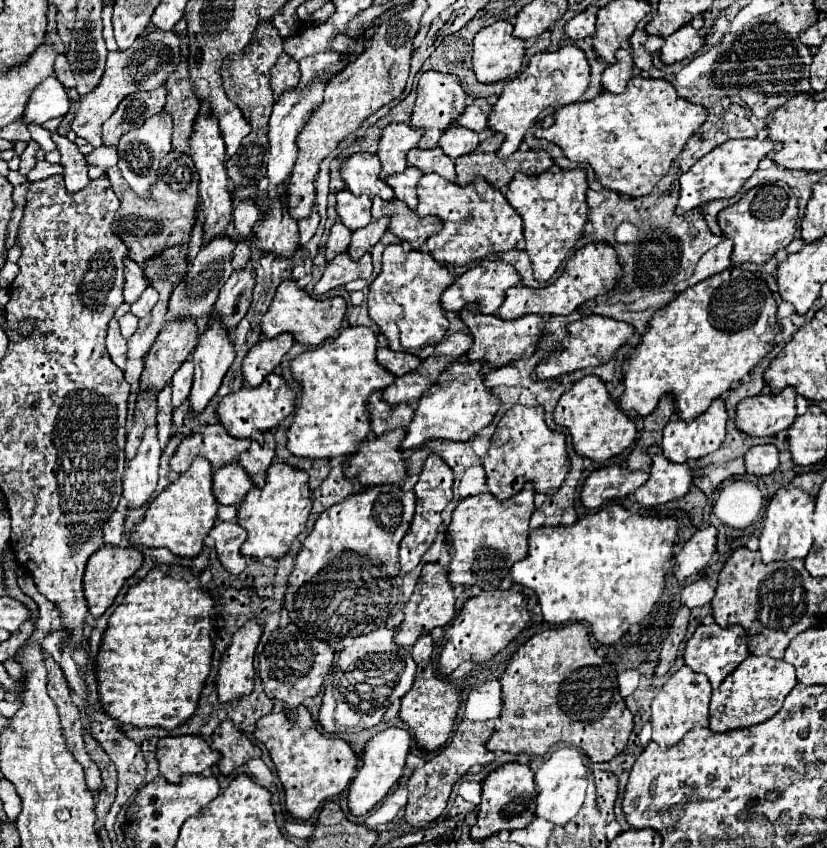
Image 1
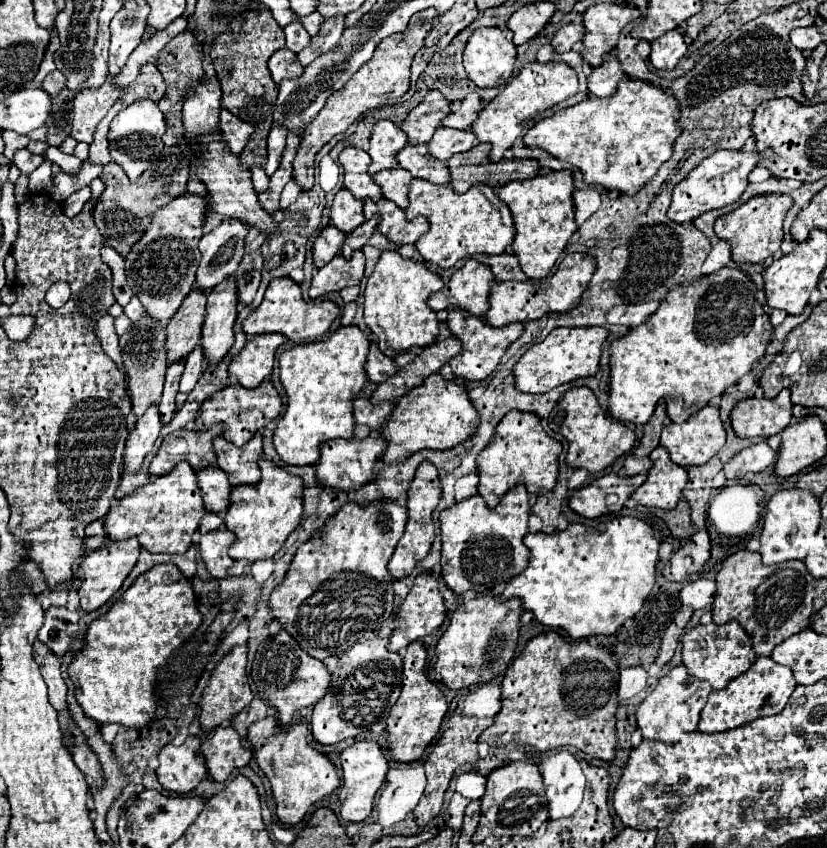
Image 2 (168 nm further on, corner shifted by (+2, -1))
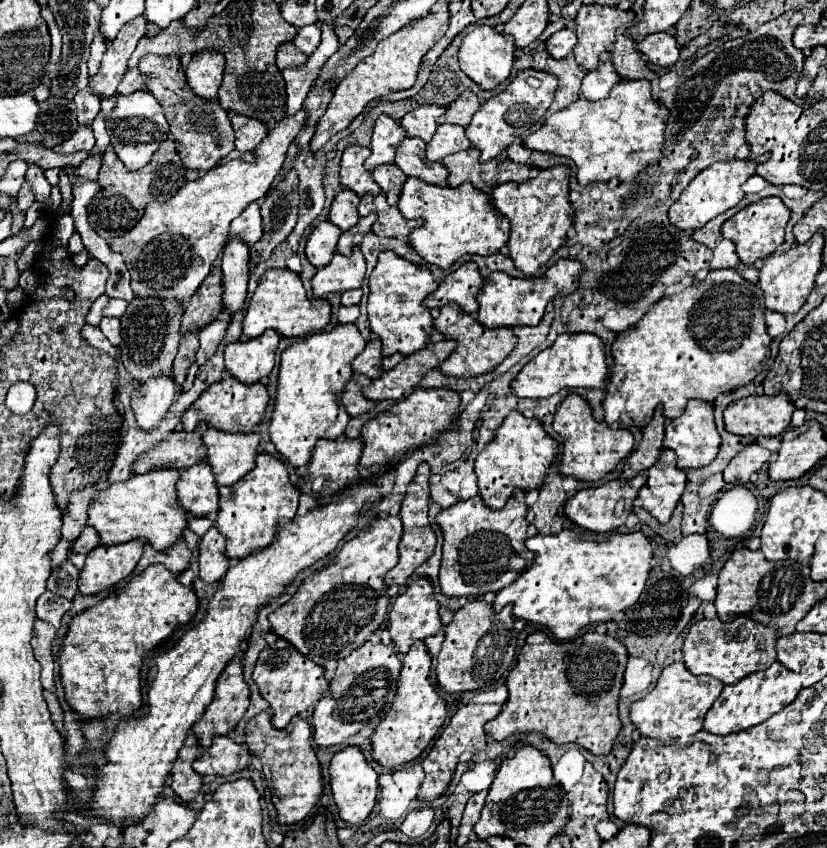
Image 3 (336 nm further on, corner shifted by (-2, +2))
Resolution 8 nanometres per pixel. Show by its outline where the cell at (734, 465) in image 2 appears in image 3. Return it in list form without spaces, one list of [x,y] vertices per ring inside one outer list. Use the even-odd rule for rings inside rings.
[[[758,442],[748,444],[740,454],[736,454],[724,470],[724,480],[732,484],[746,484],[754,472],[758,472],[768,460],[770,452]]]

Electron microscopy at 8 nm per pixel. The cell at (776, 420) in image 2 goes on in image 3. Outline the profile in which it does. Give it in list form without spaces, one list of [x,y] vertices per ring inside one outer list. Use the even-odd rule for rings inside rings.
[[[784,394],[748,396],[732,402],[724,410],[724,426],[730,434],[740,436],[780,436],[790,420],[794,406]]]

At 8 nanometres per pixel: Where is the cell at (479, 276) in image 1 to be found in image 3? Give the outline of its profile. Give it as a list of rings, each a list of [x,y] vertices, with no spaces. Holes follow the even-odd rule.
[[[464,262],[458,270],[448,274],[436,292],[432,292],[426,300],[426,308],[440,308],[448,302],[456,302],[466,314],[478,312],[476,294],[484,286],[484,278],[478,272],[478,266],[474,262]]]

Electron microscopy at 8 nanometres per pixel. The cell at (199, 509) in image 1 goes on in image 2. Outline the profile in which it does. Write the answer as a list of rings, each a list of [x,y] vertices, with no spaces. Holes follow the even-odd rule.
[[[184,461],[172,469],[172,473],[156,477],[152,483],[140,487],[136,493],[126,495],[114,503],[104,517],[106,533],[112,541],[126,541],[138,537],[140,545],[152,553],[186,553],[192,545],[192,535],[198,531],[206,507],[198,489],[196,471]]]

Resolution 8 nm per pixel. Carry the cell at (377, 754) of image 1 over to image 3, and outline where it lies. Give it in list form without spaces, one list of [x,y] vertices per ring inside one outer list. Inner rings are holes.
[[[348,746],[334,754],[330,760],[330,788],[334,802],[338,806],[340,818],[348,824],[360,824],[368,818],[376,804],[376,792],[378,792],[378,774],[370,768],[366,762],[362,750],[358,746]]]

